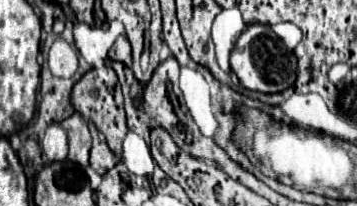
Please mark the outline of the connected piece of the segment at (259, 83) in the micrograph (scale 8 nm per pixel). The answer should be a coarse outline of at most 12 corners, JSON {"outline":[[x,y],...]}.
{"outline":[[249,25],[231,71],[259,93],[297,79],[297,57],[269,25]]}

